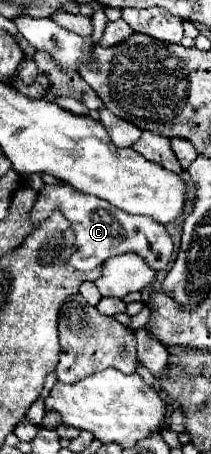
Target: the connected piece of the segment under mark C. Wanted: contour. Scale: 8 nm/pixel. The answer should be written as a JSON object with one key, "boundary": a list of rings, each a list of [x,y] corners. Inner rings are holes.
{"boundary":[[[67,183],[45,185],[39,191],[37,203],[31,211],[33,225],[39,227],[39,223],[43,219],[47,219],[51,215],[51,211],[55,211],[55,209],[59,209],[73,225],[73,231],[75,231],[75,237],[77,237],[75,239],[77,251],[73,253],[69,265],[75,267],[77,271],[87,273],[95,267],[101,267],[101,263],[105,259],[109,259],[113,255],[123,255],[123,253],[135,253],[141,259],[145,259],[145,263],[153,271],[161,271],[161,269],[167,267],[167,263],[173,255],[171,237],[161,223],[157,223],[155,219],[149,219],[149,217],[129,215],[129,213],[113,207],[109,201],[85,195],[85,193],[77,191],[75,187],[69,187]]]}

